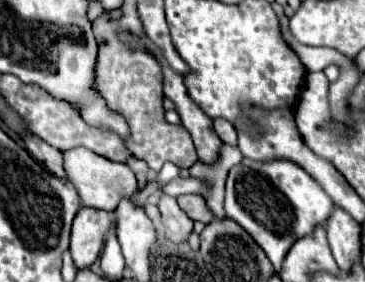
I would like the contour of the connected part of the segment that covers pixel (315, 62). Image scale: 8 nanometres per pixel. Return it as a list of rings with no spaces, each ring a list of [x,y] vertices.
[[[288,17],[280,19],[282,31],[284,31],[284,39],[286,43],[300,55],[300,61],[306,65],[308,73],[310,71],[322,71],[326,65],[330,65],[330,61],[342,61],[342,53],[338,53],[336,49],[330,47],[306,47],[302,43],[294,43],[292,35],[288,33]]]

